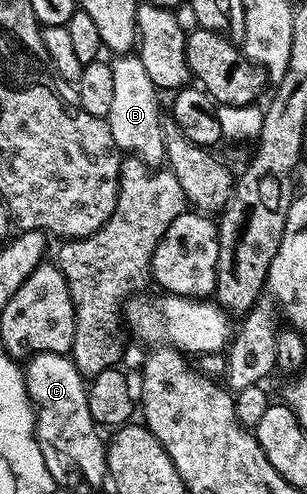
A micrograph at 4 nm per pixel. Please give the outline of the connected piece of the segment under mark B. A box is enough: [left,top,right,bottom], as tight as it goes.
[107,53,165,167]

